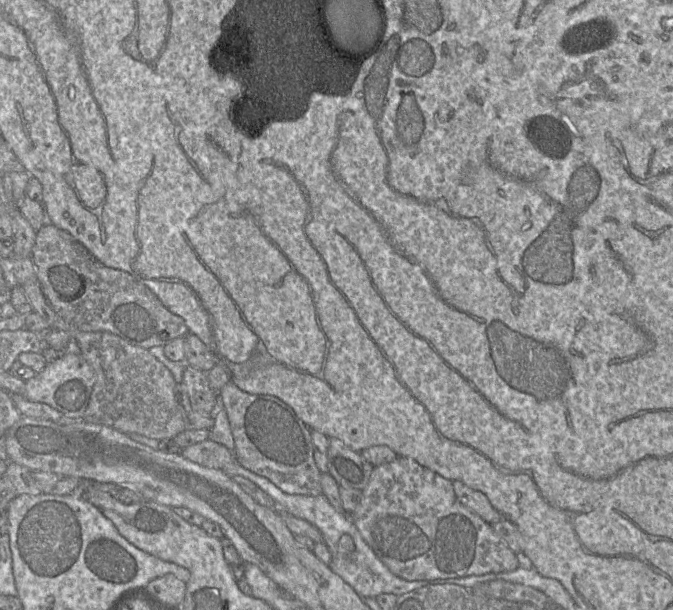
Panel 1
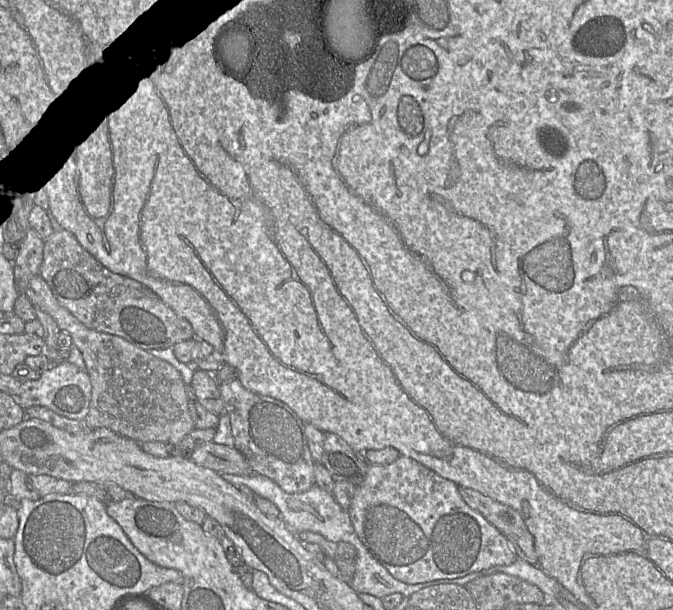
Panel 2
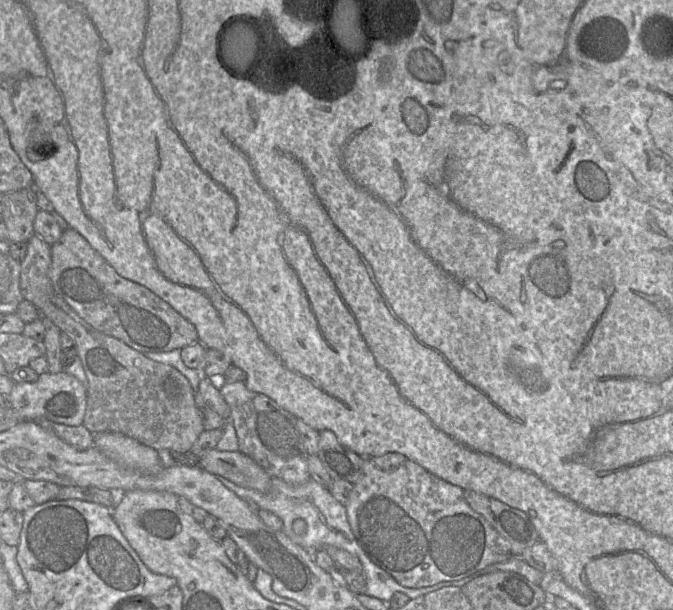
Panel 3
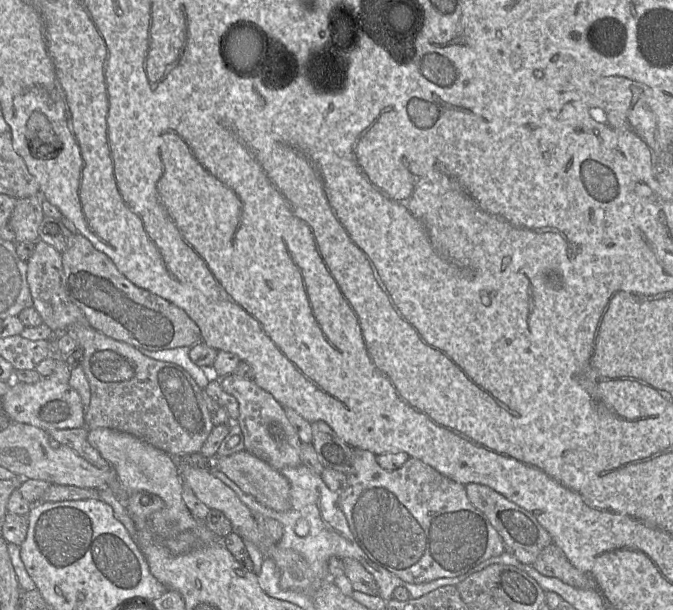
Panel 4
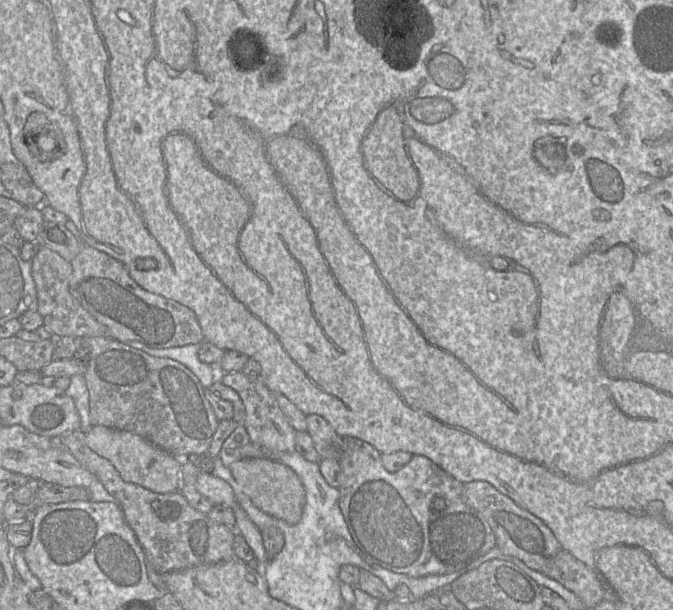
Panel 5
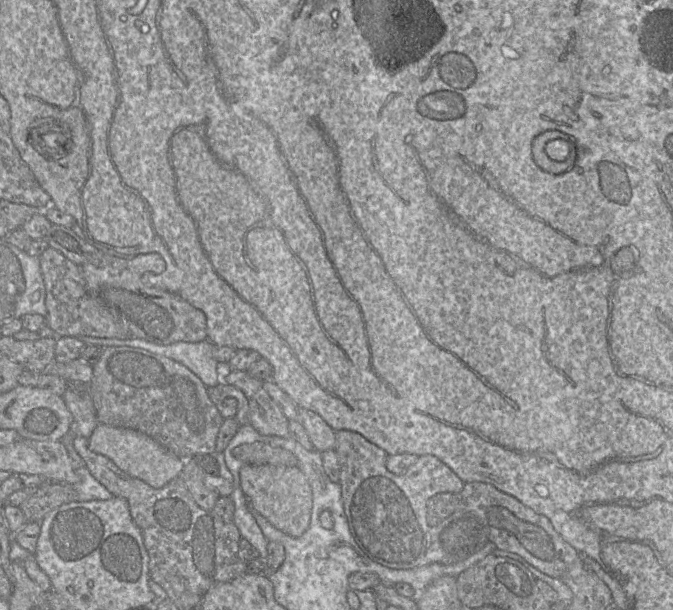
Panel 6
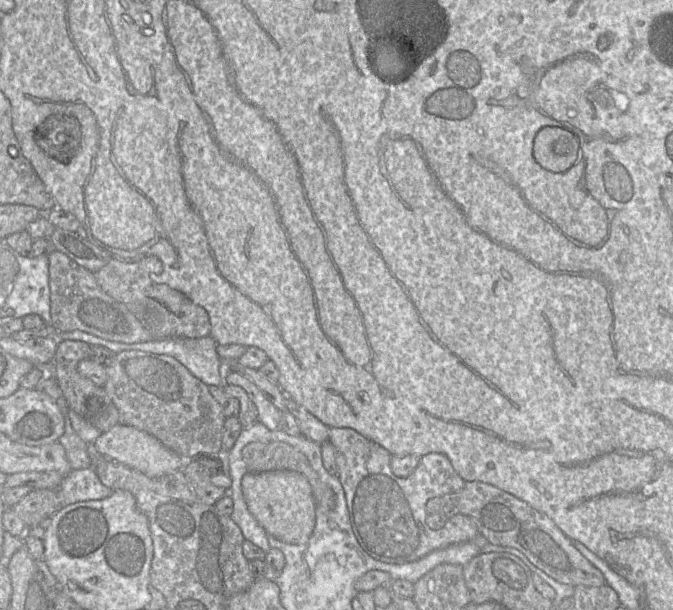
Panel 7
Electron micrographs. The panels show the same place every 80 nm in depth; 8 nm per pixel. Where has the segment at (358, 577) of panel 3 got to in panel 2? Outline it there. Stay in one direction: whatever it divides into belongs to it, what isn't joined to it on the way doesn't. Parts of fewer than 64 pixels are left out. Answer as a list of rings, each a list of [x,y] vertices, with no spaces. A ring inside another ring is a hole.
[[[303,531],[297,537],[300,541],[308,541],[320,546],[326,556],[336,562],[343,581],[348,584],[351,582],[356,571],[357,560],[357,551],[353,545],[348,542],[329,541],[323,535],[312,531]]]

